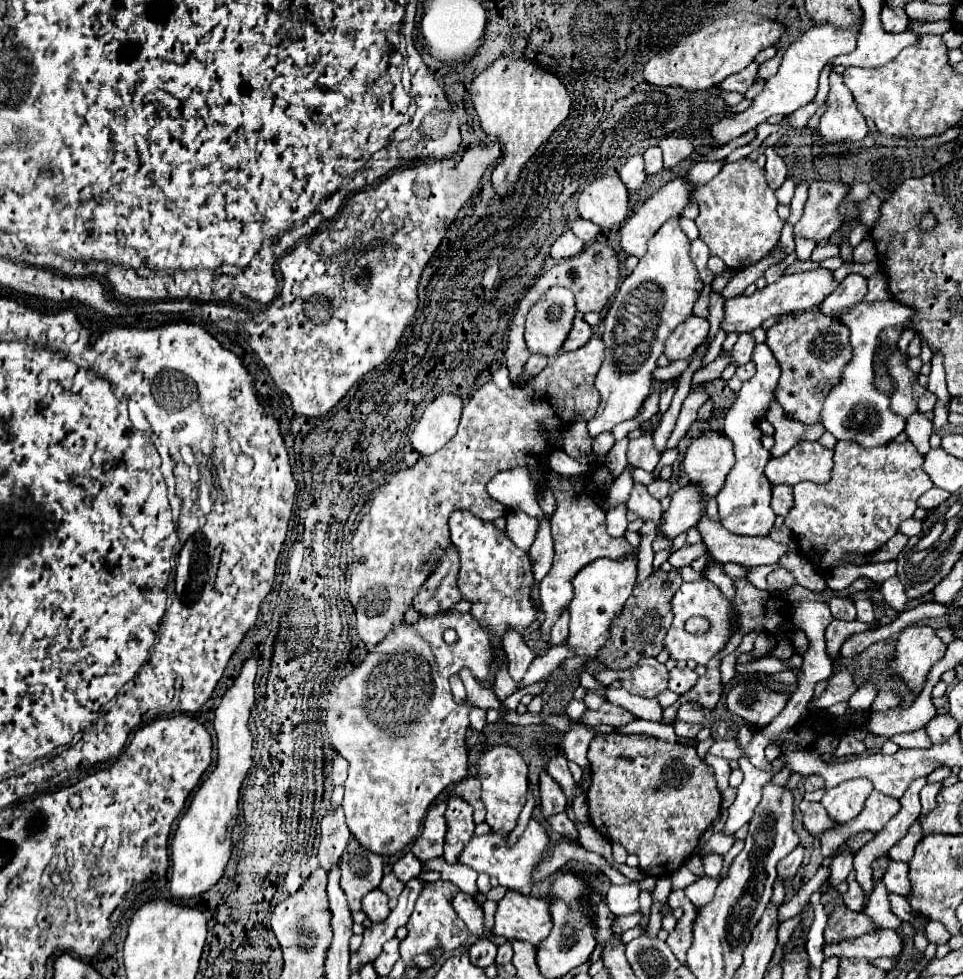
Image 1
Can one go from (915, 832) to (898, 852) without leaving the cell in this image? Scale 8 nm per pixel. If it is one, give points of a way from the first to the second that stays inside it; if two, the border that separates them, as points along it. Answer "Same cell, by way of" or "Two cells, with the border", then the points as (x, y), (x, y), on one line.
Same cell, by way of (908, 843)

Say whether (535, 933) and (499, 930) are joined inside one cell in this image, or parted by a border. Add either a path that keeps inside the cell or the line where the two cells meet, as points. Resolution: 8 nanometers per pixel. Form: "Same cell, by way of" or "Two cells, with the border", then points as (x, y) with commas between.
Same cell, by way of (534, 932), (521, 925), (503, 922)

